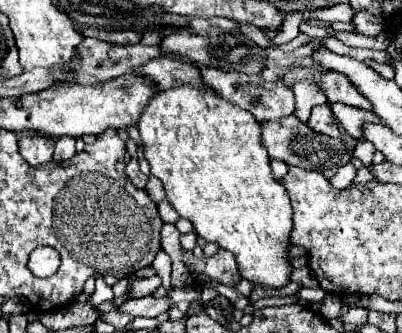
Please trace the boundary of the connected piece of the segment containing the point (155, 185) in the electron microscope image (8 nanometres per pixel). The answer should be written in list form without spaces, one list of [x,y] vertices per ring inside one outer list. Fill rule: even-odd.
[[[149,176],[149,182],[145,186],[145,192],[155,200],[155,202],[161,202],[165,200],[165,190],[163,190],[163,184],[161,180],[157,180],[155,176]]]

